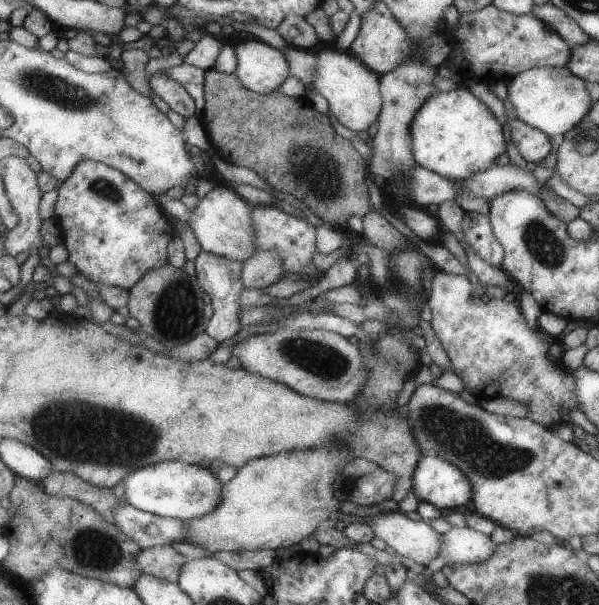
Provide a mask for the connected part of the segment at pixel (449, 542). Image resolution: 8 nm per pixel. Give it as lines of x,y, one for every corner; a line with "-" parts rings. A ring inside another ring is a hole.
468,526
452,527
443,534
443,549
426,567
426,572
430,576
444,565
484,562
493,556
495,546
488,535

